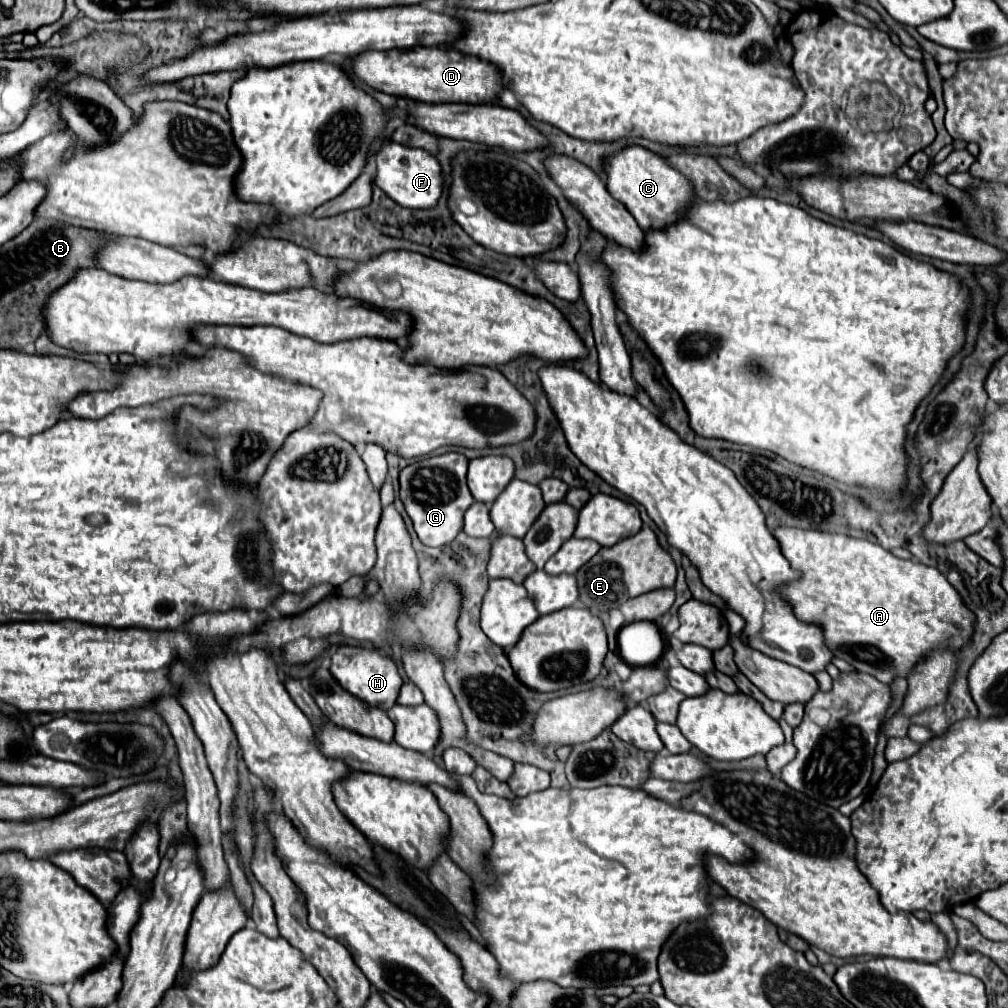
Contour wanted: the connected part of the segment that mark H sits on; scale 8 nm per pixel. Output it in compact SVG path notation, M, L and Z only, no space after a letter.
M339 646L331 656L329 672L333 674L333 678L337 678L343 690L363 700L365 704L377 706L379 710L385 710L385 712L395 704L399 688L403 684L397 672L397 666L391 658L383 658L377 650L363 650L359 646Z

